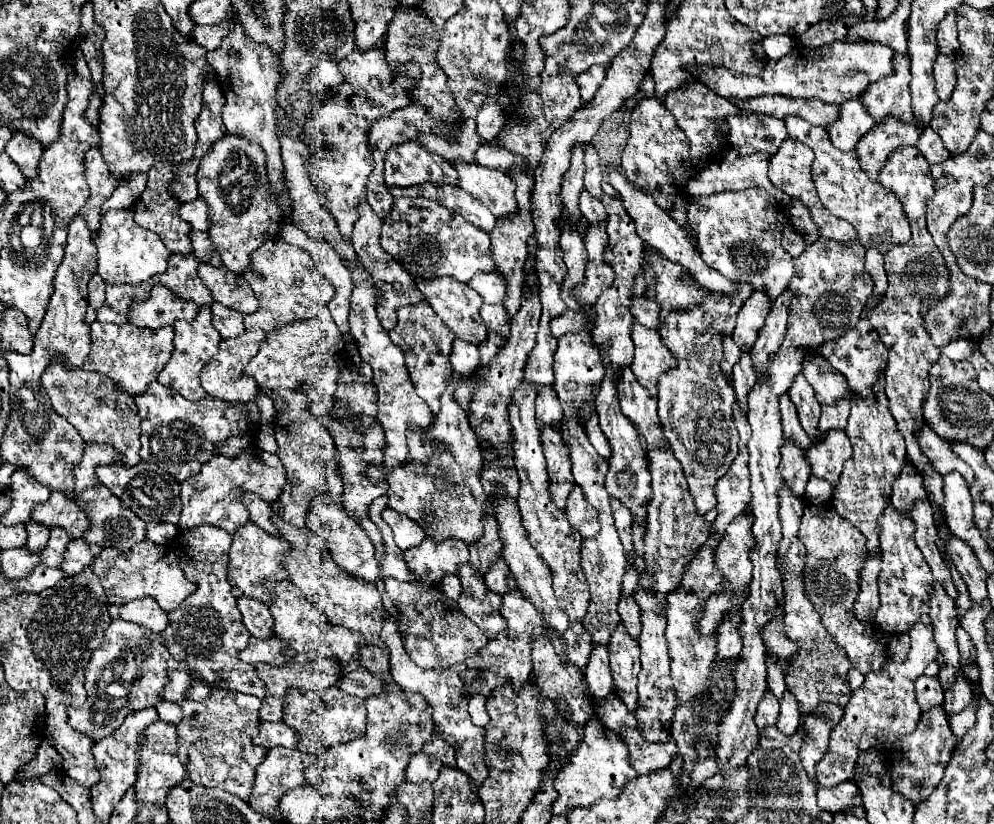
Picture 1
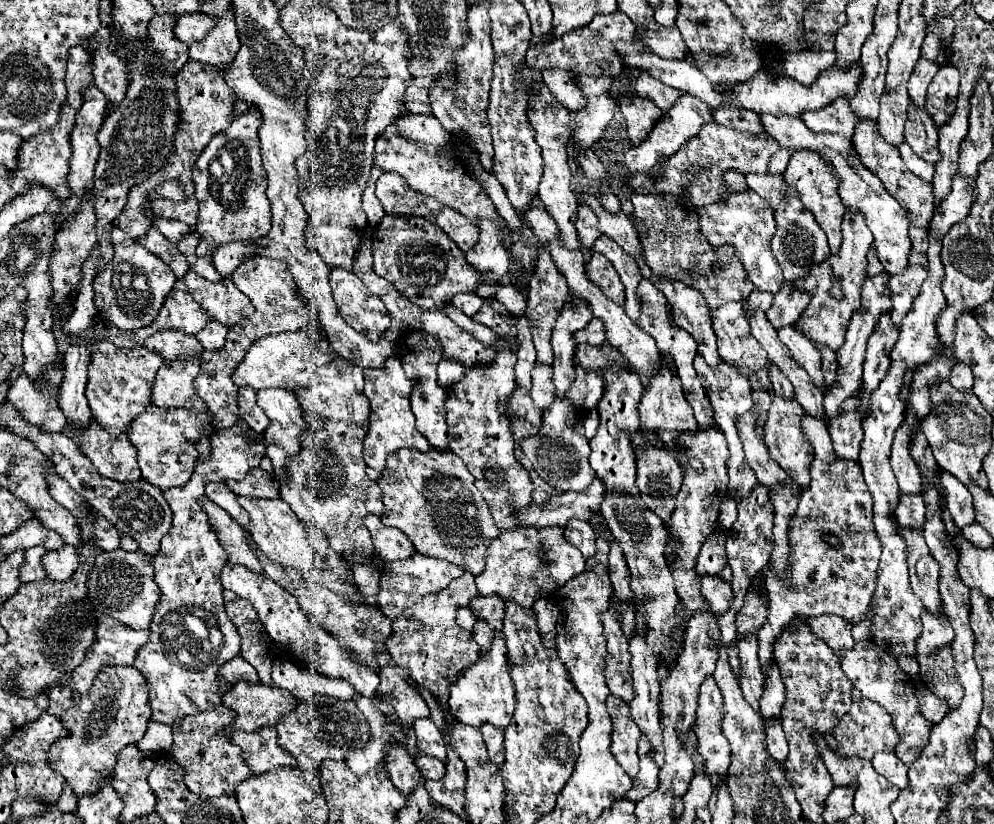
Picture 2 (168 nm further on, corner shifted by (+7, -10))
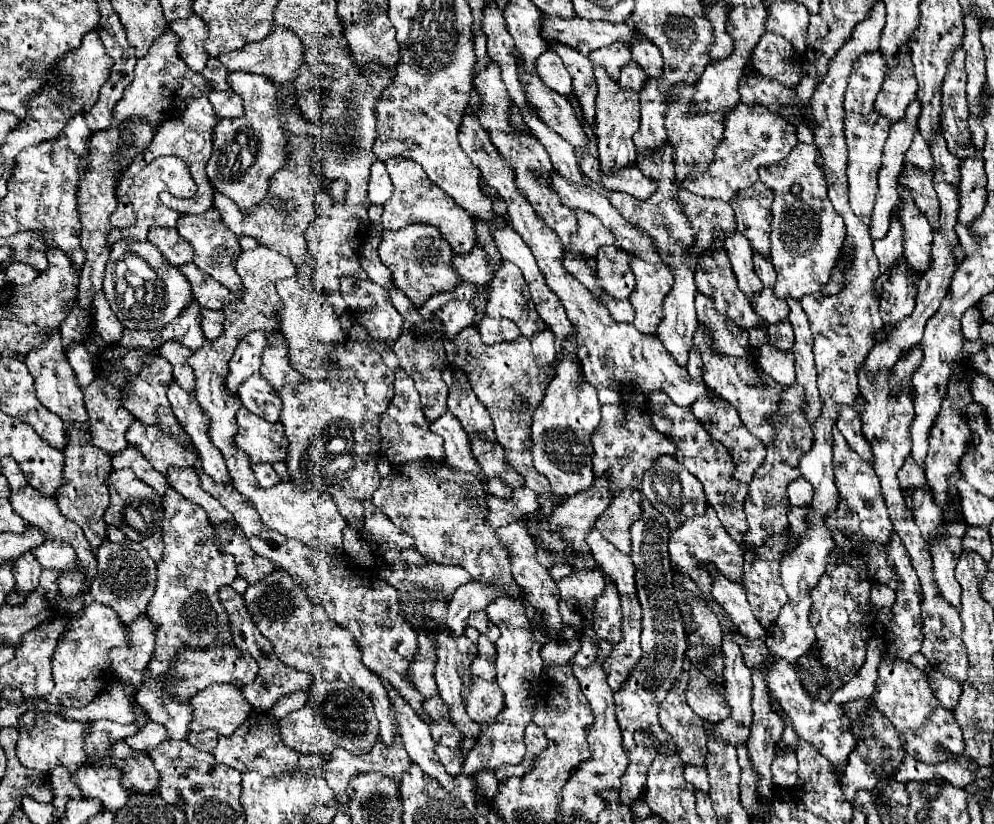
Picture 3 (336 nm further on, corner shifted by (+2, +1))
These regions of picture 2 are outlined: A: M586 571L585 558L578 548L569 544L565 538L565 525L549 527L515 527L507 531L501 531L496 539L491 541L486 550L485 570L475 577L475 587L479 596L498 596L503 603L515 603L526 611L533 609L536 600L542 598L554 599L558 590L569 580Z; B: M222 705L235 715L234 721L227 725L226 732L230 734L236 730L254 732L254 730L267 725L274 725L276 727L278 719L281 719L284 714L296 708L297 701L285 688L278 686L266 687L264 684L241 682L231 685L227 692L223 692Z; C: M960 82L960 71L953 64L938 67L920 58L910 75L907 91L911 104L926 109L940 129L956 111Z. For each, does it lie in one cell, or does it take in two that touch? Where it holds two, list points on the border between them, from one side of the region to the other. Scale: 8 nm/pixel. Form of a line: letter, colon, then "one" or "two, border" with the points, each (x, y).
A: one
B: one
C: two, border (940, 67), (926, 89), (925, 108)

